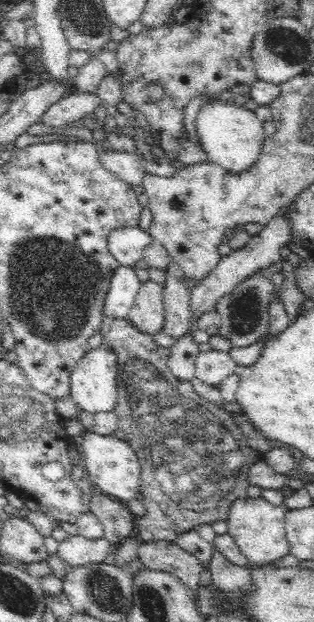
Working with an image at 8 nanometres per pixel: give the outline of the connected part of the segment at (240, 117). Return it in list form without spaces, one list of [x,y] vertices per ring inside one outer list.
[[[208,97],[197,112],[195,121],[198,144],[212,163],[238,174],[250,168],[259,158],[265,136],[263,122],[256,111],[237,106],[229,100]]]

